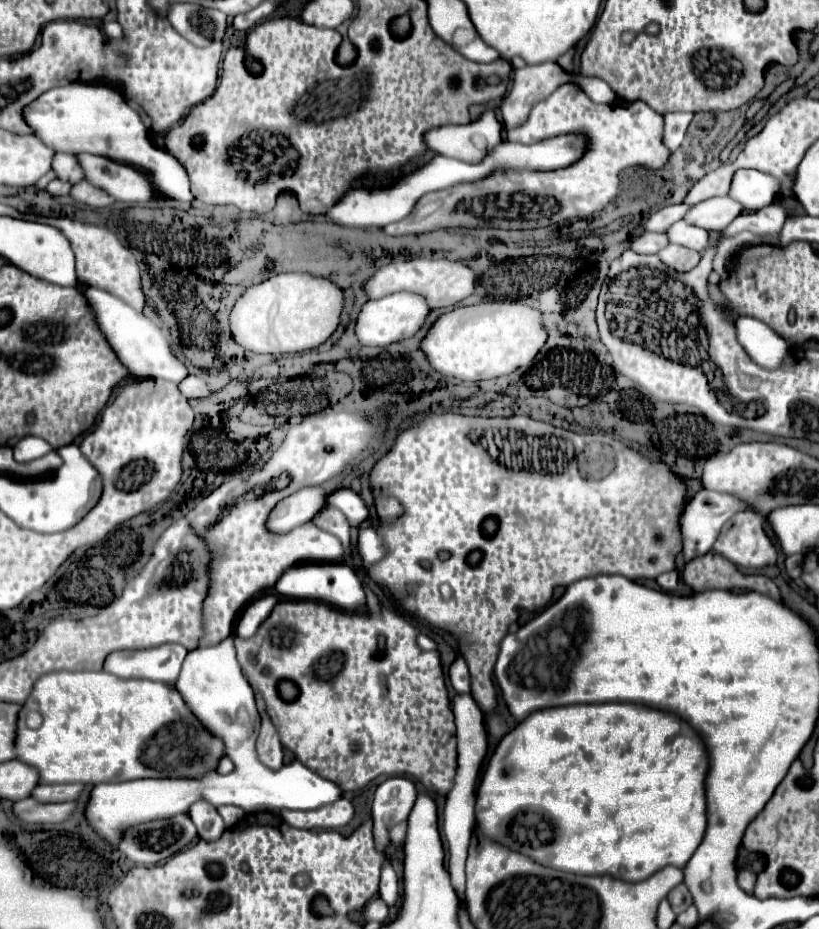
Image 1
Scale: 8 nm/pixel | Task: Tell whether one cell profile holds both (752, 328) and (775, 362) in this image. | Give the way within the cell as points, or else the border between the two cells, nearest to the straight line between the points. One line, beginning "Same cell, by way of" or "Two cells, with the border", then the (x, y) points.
Same cell, by way of (761, 345)

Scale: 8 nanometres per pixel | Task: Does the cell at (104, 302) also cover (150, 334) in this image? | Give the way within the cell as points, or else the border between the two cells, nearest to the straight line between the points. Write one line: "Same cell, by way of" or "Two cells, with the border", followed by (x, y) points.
Same cell, by way of (127, 319)

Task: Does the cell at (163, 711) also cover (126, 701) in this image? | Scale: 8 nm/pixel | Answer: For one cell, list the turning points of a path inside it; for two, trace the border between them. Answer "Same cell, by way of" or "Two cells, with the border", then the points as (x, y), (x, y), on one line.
Same cell, by way of (145, 707)

